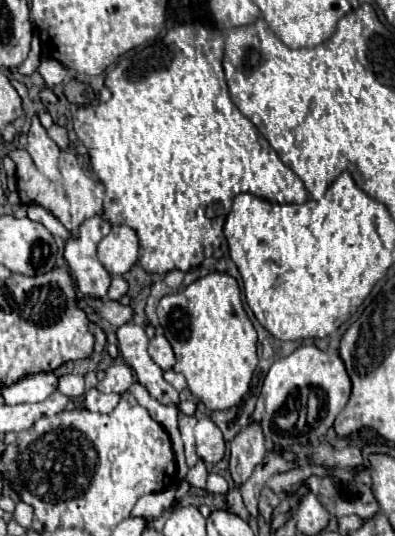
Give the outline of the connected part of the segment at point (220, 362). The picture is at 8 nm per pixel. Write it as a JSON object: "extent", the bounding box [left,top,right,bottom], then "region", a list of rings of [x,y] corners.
{"extent":[158,272,258,410],"region":[[[212,272],[192,282],[184,292],[164,296],[158,304],[158,320],[176,354],[172,370],[186,376],[190,392],[206,410],[236,406],[248,392],[258,364],[256,330],[242,308],[238,282],[224,272]]]}

